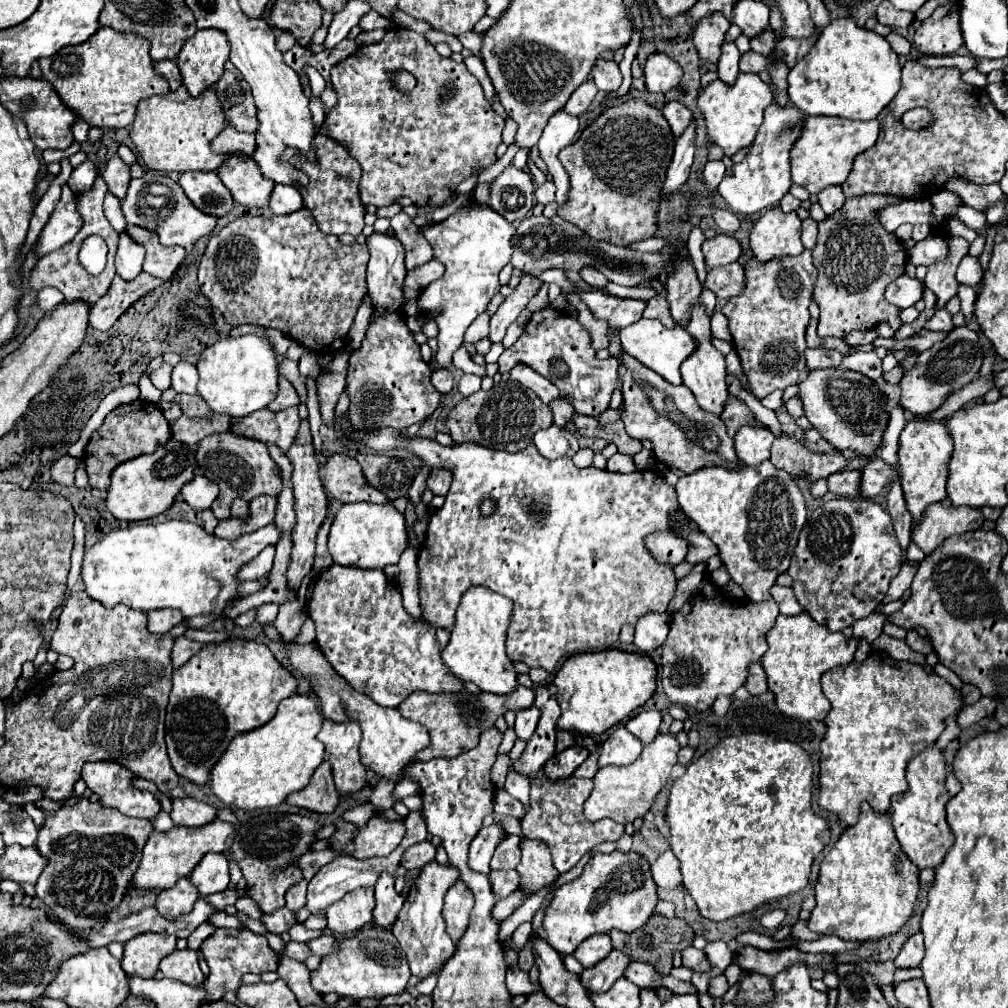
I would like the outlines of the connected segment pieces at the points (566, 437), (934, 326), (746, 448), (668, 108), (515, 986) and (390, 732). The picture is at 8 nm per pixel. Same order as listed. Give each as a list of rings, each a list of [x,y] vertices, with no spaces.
[[[551,426],[545,430],[535,432],[533,436],[533,444],[539,450],[541,456],[545,456],[547,460],[557,460],[563,456],[573,456],[579,450],[579,442],[577,438],[559,426]]]
[[[943,308],[943,310],[937,310],[937,312],[933,314],[933,318],[931,318],[931,320],[927,320],[925,328],[927,328],[927,330],[951,332],[955,326],[953,326],[953,322],[951,322],[951,314],[949,314],[949,312]]]
[[[743,426],[735,432],[733,442],[735,442],[735,452],[737,458],[745,464],[745,466],[755,466],[763,460],[769,458],[771,452],[771,444],[773,444],[773,434],[769,428],[765,426]]]
[[[667,102],[665,108],[663,108],[663,116],[669,122],[675,138],[679,138],[681,132],[687,130],[687,126],[693,120],[693,114],[683,104],[679,104],[679,102]]]
[[[509,968],[505,982],[507,982],[507,988],[509,988],[509,992],[513,996],[515,994],[525,994],[527,996],[527,994],[531,994],[535,990],[535,986],[529,982],[529,976],[519,968]]]
[[[283,642],[289,658],[289,668],[301,672],[305,680],[309,680],[313,692],[317,694],[321,702],[321,712],[325,720],[331,722],[349,722],[355,720],[361,730],[363,730],[363,740],[361,740],[361,760],[363,764],[373,770],[379,776],[391,778],[391,780],[401,780],[399,776],[403,774],[403,768],[415,758],[415,752],[423,750],[429,744],[429,734],[427,728],[423,728],[417,722],[405,720],[397,708],[385,708],[373,702],[367,694],[357,692],[343,680],[327,662],[323,652],[315,642],[309,644],[297,644],[297,642]]]

